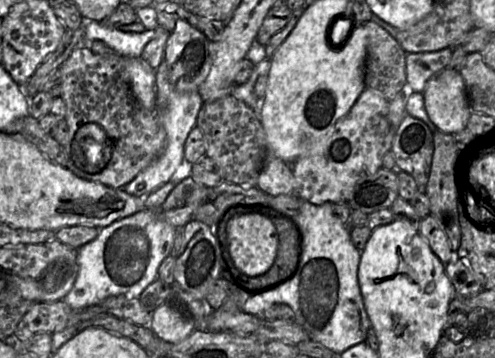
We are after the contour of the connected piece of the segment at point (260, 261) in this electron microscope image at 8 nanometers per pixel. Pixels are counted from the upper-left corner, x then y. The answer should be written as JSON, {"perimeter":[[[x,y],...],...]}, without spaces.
{"perimeter":[[[257,213],[236,214],[227,224],[228,250],[234,265],[244,274],[256,277],[273,265],[278,250],[278,232],[269,219]]]}

